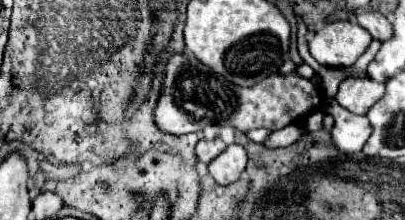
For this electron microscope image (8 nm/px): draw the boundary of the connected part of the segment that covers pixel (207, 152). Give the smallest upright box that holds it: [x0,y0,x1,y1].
[196,139,224,163]

